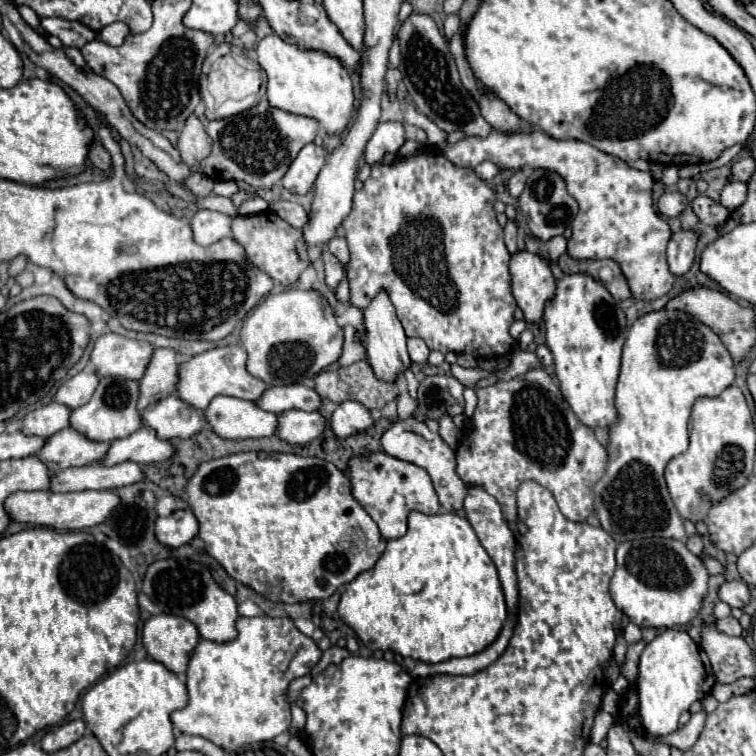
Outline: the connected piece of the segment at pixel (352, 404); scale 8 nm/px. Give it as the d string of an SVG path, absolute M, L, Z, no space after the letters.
M344 401L332 415L332 431L336 437L346 439L376 425L376 415L358 401Z

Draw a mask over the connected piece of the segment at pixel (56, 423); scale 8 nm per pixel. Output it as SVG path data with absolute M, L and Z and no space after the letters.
M52 401L24 417L24 433L38 433L40 437L50 437L66 427L70 427L70 413L68 405Z

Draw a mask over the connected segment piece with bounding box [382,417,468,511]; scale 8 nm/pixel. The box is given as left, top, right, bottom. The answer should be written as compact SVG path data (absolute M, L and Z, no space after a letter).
M414 417L392 423L392 427L382 435L382 449L396 459L402 459L426 469L428 475L432 477L440 505L446 511L460 511L464 507L464 497L468 487L456 473L456 453L428 425L422 425L422 421L414 421Z

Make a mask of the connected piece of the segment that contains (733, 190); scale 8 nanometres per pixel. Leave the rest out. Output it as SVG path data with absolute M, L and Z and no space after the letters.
M728 183L722 189L720 205L724 205L726 209L738 209L744 199L746 199L746 183Z

